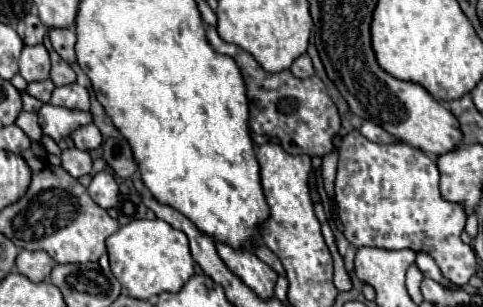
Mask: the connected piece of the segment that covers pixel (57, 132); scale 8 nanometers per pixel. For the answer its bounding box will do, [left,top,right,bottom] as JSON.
[38,104,92,142]

